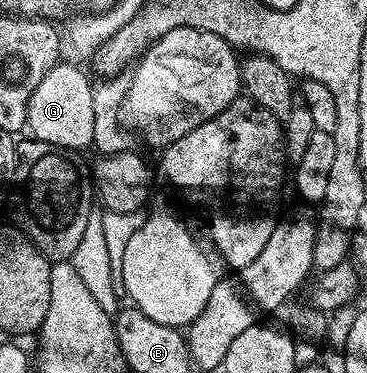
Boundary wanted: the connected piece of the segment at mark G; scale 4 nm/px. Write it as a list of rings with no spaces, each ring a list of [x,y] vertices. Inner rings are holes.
[[[60,61],[45,73],[27,104],[27,129],[37,141],[85,151],[94,144],[92,81],[75,65]]]

